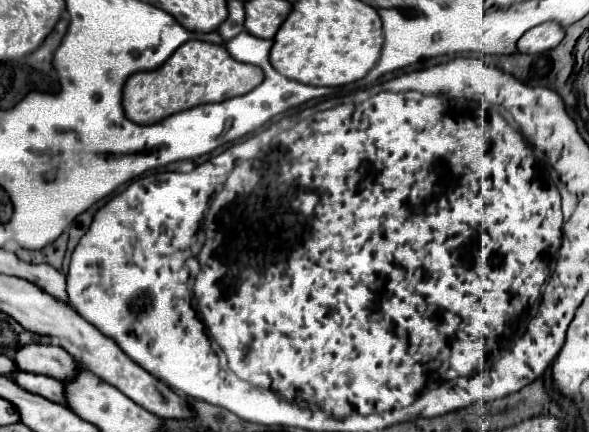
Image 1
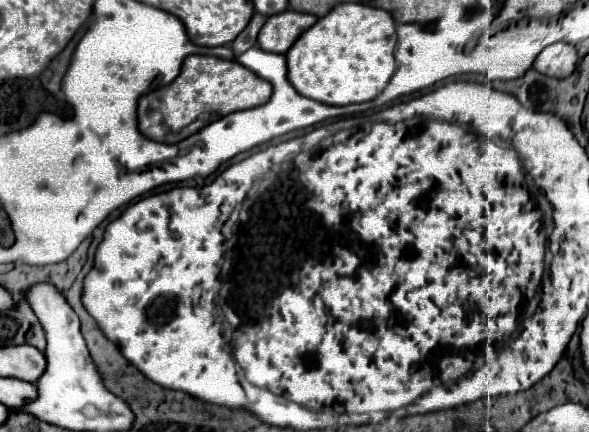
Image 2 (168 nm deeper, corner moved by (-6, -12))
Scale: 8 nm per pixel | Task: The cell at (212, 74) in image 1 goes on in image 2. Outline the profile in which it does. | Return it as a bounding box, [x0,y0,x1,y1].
[138,54,270,144]

